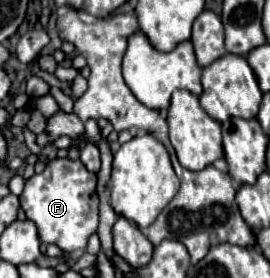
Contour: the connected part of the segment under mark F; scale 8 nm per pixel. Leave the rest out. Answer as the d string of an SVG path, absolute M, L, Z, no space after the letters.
M55 158L47 164L41 174L33 174L19 196L21 208L27 218L37 224L39 238L45 244L55 244L63 252L85 250L89 236L99 226L99 196L97 196L97 174L85 170L79 160Z

